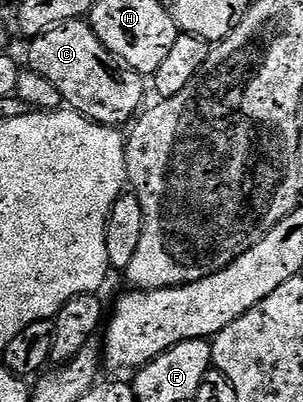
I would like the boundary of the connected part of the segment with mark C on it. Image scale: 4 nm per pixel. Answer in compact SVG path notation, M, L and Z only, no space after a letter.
M84 18L63 21L43 33L32 36L28 43L28 70L39 73L39 77L47 77L47 81L51 81L55 89L59 89L62 100L83 117L101 123L104 127L120 128L121 123L128 124L142 110L141 102L145 99L145 87L147 91L146 80L138 71L128 67L124 61L116 59L107 49L107 45L103 45L103 41L95 37L93 27Z

